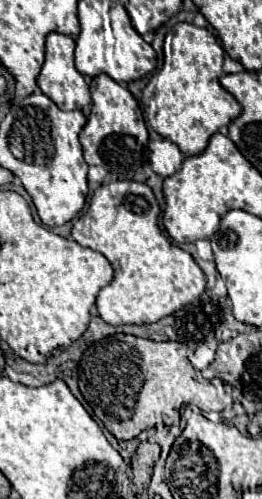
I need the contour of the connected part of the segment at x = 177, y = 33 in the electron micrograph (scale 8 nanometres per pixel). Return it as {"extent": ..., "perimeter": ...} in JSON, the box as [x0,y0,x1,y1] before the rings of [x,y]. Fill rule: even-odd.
{"extent":[141,22,241,156],"perimeter":[[[179,22],[165,36],[163,53],[163,68],[145,86],[141,106],[151,128],[177,144],[183,154],[193,156],[207,148],[209,138],[219,128],[229,126],[241,114],[241,106],[219,82],[225,52],[211,30]]]}

